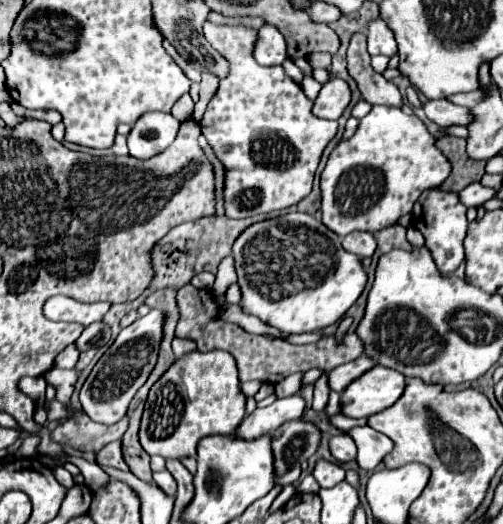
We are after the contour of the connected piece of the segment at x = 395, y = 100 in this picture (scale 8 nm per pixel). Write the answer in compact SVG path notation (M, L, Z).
M364 33L352 35L346 61L348 61L348 73L356 81L364 101L368 101L370 105L392 105L392 107L402 105L402 95L398 87L370 67L370 55L366 51Z

